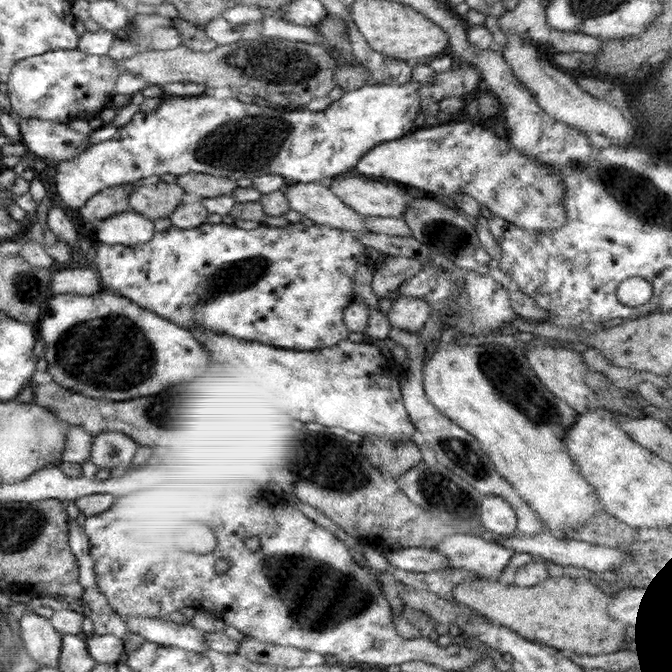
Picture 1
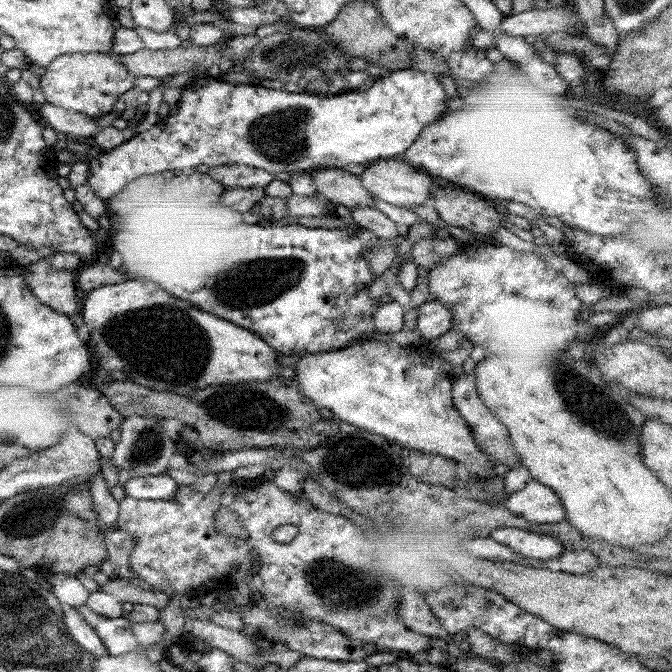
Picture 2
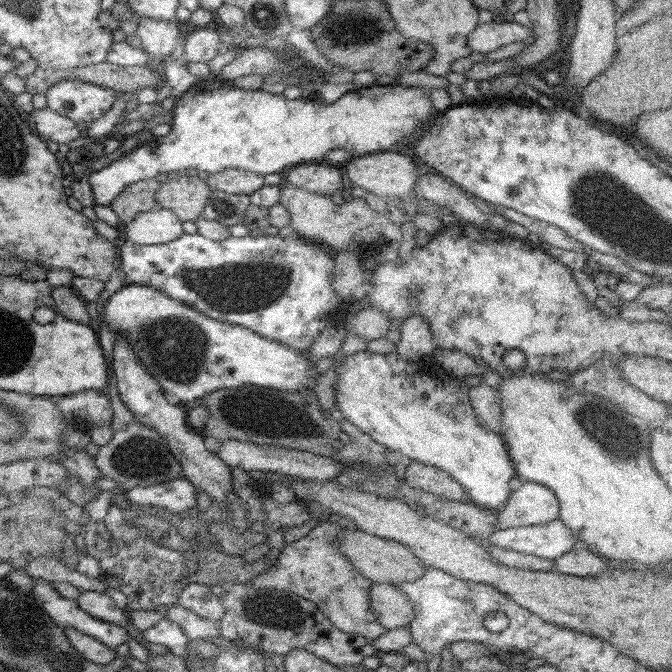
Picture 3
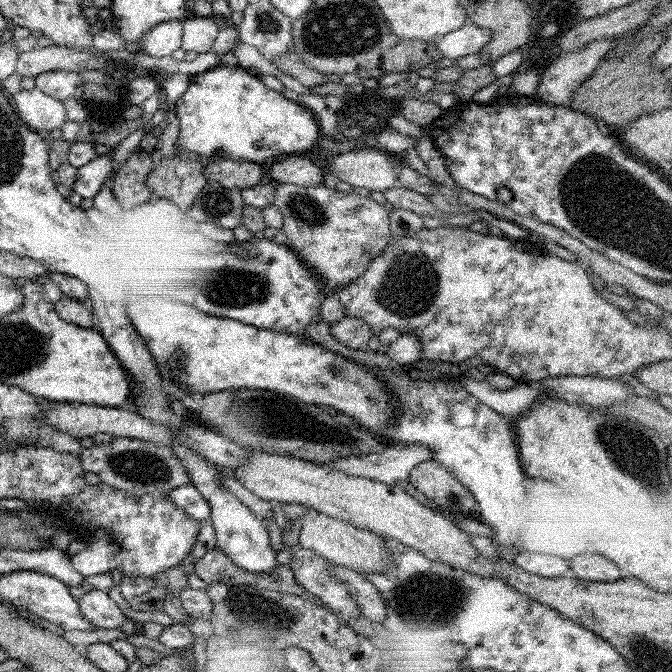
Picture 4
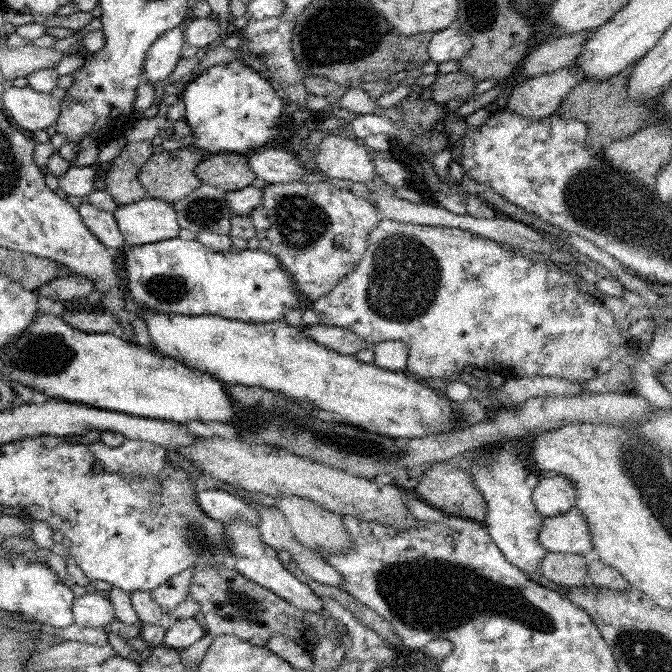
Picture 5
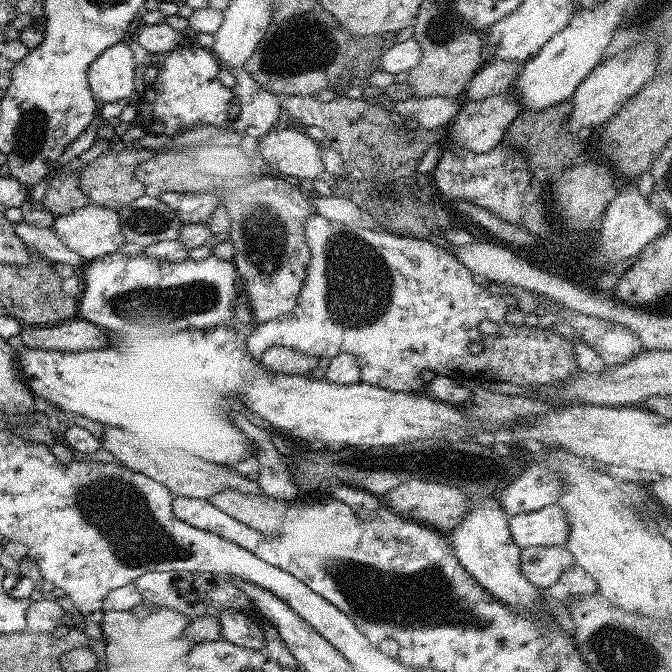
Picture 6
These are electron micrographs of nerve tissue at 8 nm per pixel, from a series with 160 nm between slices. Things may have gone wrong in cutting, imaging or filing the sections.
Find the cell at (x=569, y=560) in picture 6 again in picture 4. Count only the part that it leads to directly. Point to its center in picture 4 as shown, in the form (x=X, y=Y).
(x=540, y=564)

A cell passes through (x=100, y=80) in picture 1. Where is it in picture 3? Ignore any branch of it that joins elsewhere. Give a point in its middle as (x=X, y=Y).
(x=81, y=101)

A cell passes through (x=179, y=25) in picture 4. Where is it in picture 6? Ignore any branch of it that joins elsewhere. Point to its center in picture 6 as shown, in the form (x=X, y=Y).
(x=112, y=77)

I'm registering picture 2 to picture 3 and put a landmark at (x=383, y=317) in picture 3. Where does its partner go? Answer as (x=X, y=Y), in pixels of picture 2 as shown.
(x=385, y=316)

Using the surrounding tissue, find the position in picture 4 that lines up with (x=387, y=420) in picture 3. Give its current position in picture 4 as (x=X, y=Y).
(x=385, y=414)

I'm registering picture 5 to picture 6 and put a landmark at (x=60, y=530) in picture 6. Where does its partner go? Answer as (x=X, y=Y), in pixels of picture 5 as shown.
(x=99, y=527)

